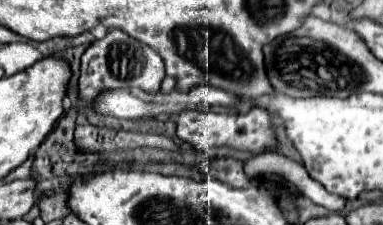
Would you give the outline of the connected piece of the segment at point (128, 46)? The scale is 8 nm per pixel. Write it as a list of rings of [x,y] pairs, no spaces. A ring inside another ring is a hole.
[[[109,29],[109,33],[91,43],[81,55],[81,77],[79,77],[79,97],[89,103],[101,89],[117,87],[139,87],[145,91],[157,91],[161,79],[165,77],[163,59],[141,41],[131,39],[121,29]]]

